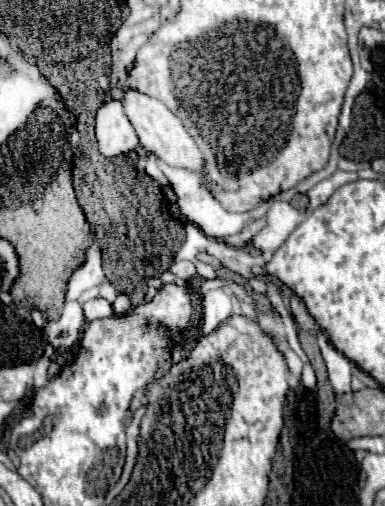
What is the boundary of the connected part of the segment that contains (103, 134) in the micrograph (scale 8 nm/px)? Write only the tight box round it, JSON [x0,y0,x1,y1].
[96,97,138,157]

